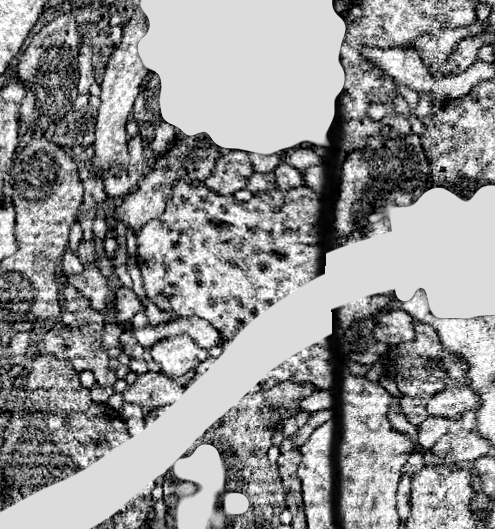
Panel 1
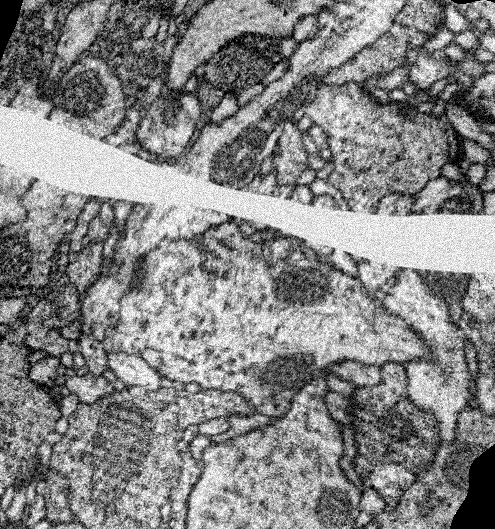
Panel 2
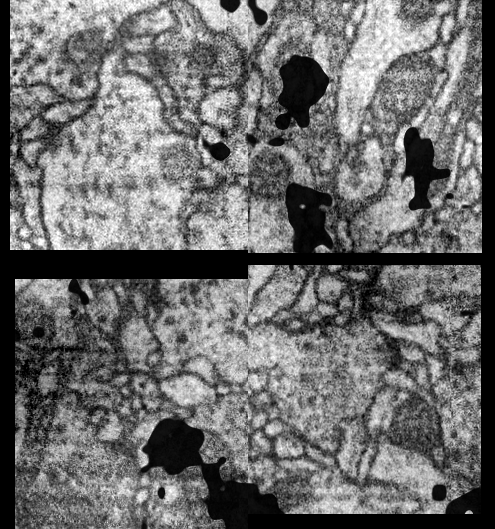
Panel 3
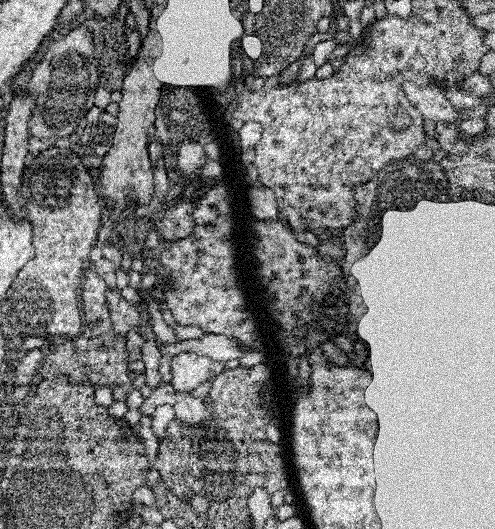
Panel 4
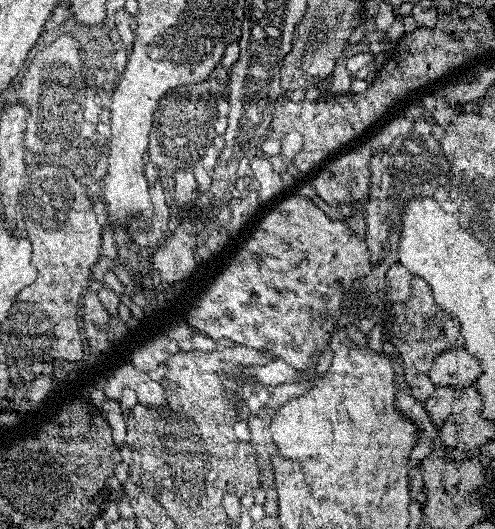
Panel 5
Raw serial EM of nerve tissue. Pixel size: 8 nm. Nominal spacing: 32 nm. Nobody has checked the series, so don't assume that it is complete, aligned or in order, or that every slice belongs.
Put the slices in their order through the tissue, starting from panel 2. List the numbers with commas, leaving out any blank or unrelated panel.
2, 3, 1, 5, 4

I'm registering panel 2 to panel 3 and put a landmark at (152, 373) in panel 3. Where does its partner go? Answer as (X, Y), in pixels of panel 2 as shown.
(105, 342)

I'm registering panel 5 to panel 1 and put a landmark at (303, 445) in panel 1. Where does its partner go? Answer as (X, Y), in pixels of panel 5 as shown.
(271, 425)

